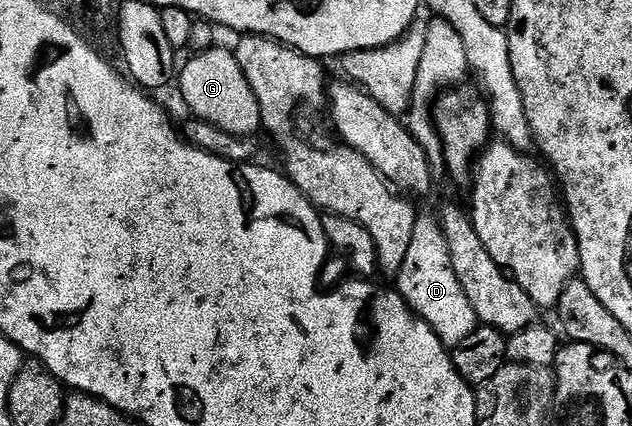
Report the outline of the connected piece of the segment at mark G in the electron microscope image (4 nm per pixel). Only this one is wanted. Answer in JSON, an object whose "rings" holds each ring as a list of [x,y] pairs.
{"rings":[[[214,48],[194,53],[192,56],[194,58],[182,70],[181,67],[179,70],[181,98],[185,101],[186,108],[190,110],[188,113],[207,124],[215,124],[215,128],[223,128],[223,132],[231,132],[240,138],[256,135],[258,133],[256,130],[262,129],[259,100],[255,100],[255,92],[251,88],[251,84],[247,84],[247,76],[243,76],[243,68],[239,68],[236,53],[232,49]]]}

